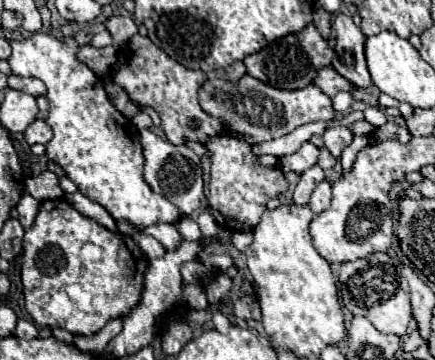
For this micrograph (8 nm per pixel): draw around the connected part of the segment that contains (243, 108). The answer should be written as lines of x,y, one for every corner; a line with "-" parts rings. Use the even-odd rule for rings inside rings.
244,75
240,81
224,81
224,79
208,79
200,91
198,91
200,107
224,121
228,125
228,131
236,137
244,137
250,145
272,141
276,137
282,137
296,127
312,121
330,121
334,119
336,111
332,109
332,101
328,95
324,95
318,87
308,85
304,89
276,89
270,87
250,75

